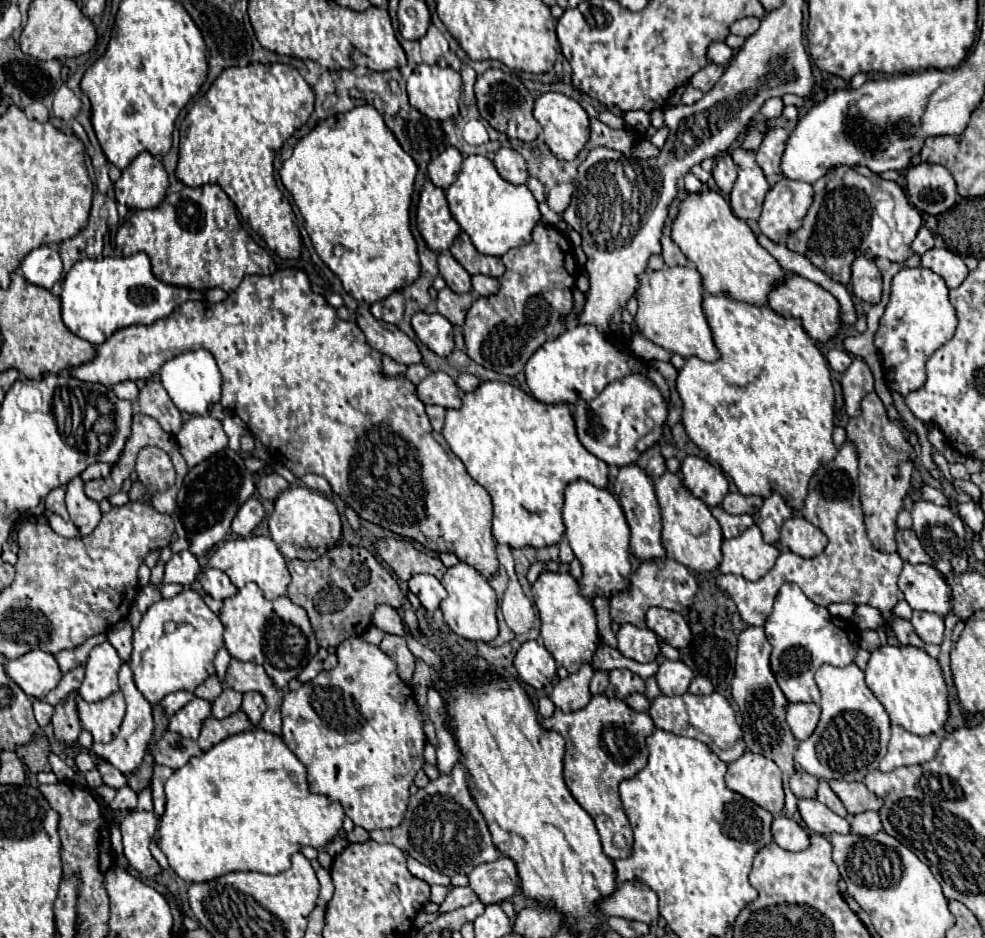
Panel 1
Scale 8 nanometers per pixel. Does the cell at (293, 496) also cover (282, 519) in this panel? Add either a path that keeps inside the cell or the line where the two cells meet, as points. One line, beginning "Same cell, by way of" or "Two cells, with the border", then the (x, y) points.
Same cell, by way of (293, 510)

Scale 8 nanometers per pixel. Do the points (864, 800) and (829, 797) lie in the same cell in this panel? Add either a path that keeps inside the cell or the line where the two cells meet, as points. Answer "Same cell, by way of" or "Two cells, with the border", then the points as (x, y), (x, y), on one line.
Two cells, with the border (829, 782), (832, 791), (834, 791), (834, 793), (838, 795), (840, 801), (842, 801), (844, 807), (847, 809), (849, 817)

